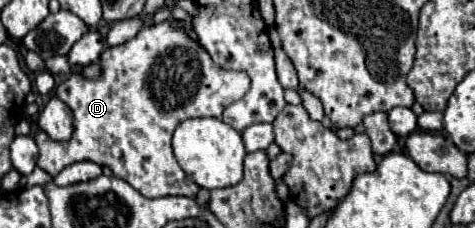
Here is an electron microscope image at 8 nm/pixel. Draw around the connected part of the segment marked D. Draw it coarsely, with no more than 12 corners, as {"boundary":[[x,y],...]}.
{"boundary":[[173,18],[103,50],[37,130],[37,166],[109,166],[147,198],[195,196],[171,148],[183,120],[249,90]]}

